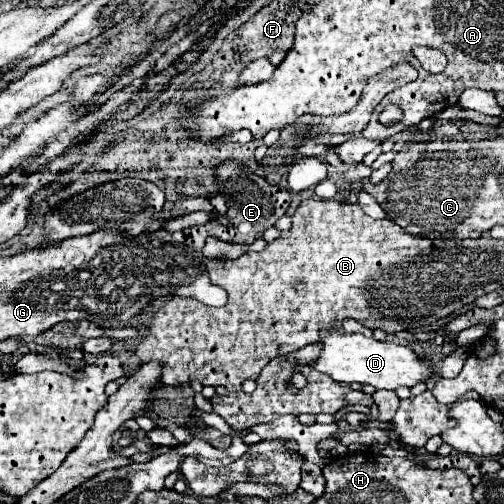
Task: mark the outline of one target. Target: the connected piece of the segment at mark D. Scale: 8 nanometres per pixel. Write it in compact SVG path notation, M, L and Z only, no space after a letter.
M326 330L320 336L320 346L322 346L320 356L314 362L310 362L310 366L344 384L360 382L360 384L372 384L374 388L396 390L398 386L412 388L414 384L432 376L432 364L422 360L408 346L394 342L380 342L374 336L366 338L360 332L348 334L344 330Z

